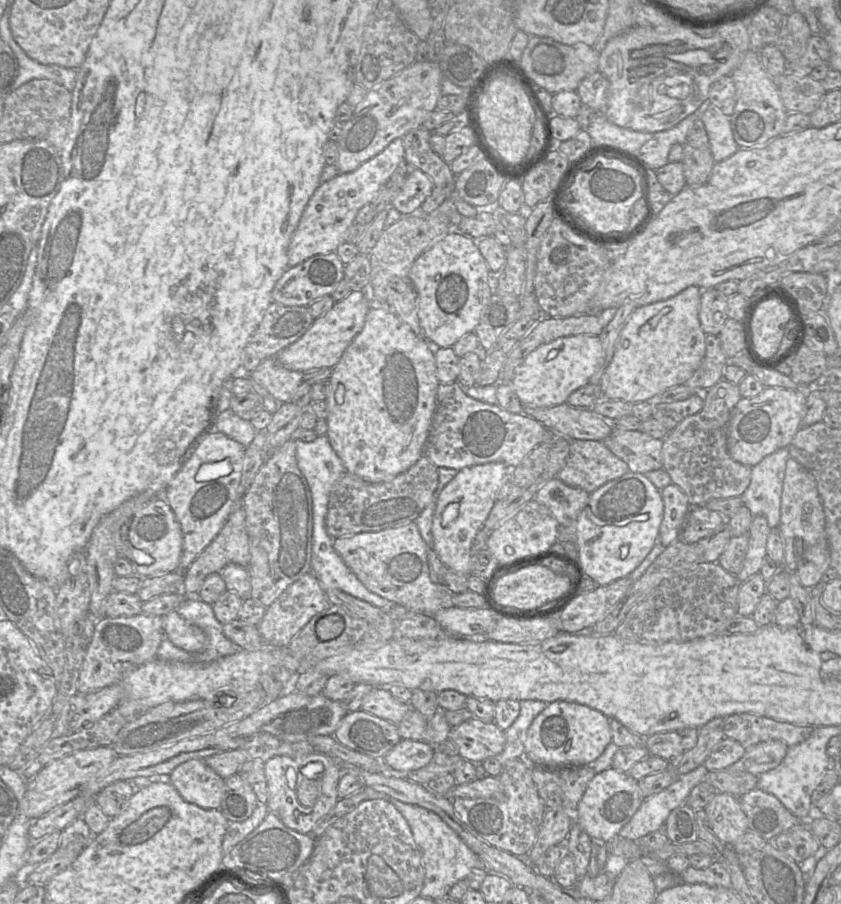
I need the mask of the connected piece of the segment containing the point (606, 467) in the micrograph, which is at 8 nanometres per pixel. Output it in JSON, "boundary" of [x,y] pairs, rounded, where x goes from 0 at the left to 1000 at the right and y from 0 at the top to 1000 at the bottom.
{"boundary":[[[679,487],[673,514],[661,529],[702,546],[747,522],[747,514],[716,488]]]}

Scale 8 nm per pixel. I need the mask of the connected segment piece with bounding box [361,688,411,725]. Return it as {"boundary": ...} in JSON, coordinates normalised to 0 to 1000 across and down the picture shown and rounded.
{"boundary":[[[446,761],[432,774],[429,785],[472,802],[489,784],[486,778],[477,777],[458,761]]]}

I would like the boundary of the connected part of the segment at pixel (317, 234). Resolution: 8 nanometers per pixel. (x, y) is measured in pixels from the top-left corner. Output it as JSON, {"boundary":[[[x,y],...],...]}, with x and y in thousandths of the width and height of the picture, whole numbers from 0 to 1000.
{"boundary":[[[471,153],[454,168],[432,179],[421,189],[404,191],[380,202],[369,218],[346,262],[341,275],[344,295],[350,295],[377,281],[398,279],[402,272],[410,268],[413,257],[422,246],[428,230],[440,226],[472,186],[482,180],[480,170],[479,154]]]}

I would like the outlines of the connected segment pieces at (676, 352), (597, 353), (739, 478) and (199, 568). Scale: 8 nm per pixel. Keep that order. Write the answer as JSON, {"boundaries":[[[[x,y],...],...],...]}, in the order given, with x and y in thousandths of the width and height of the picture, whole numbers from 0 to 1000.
{"boundaries":[[[[819,316],[793,332],[757,340],[750,346],[736,369],[729,396],[713,418],[712,426],[719,441],[750,447],[773,444],[800,428],[813,426],[823,417],[839,390],[839,369],[831,355],[834,324],[834,319]]],[[[710,371],[663,374],[631,389],[614,408],[606,425],[623,450],[656,450],[673,446],[677,437],[697,427],[717,405],[719,388]]],[[[856,420],[835,436],[835,454],[816,461],[797,477],[787,494],[788,519],[800,535],[817,548],[823,561],[837,560],[849,552],[880,550],[893,532],[894,517],[872,509],[864,497],[867,466],[873,450],[882,440],[879,427]]],[[[287,559],[272,570],[257,594],[222,628],[218,655],[234,657],[249,635],[260,634],[265,627],[275,623],[294,627],[296,619],[291,565]]]]}

